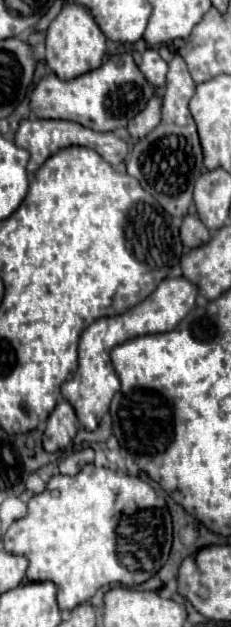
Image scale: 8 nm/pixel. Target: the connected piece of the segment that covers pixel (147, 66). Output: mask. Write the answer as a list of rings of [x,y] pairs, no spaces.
[[[148,48],[142,54],[142,64],[140,64],[140,72],[144,72],[144,78],[158,90],[162,92],[166,86],[166,72],[168,72],[168,64],[160,58],[160,54],[152,48]]]

